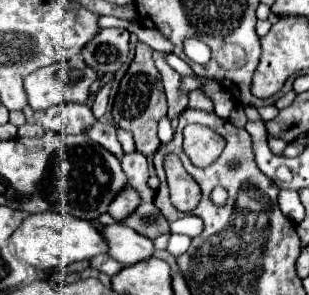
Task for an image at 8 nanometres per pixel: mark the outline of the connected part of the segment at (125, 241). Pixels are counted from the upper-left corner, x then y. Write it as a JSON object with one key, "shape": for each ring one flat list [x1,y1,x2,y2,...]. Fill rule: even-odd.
{"shape":[[119,222,105,226,101,234,109,242,109,256,121,262,123,266,131,266,153,256,153,240,137,234,127,226,121,226]]}

